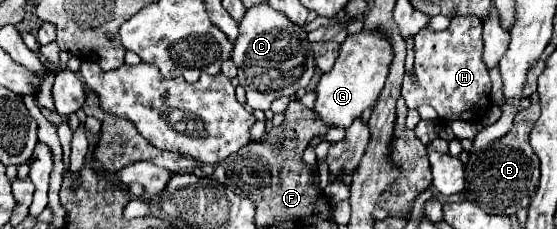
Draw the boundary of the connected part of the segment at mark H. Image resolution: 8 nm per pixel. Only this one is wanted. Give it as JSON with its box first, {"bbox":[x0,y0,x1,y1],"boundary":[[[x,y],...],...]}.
{"bbox":[404,17,490,121],"boundary":[[[454,17],[452,21],[450,21],[450,27],[446,29],[446,31],[428,31],[428,29],[422,29],[422,31],[418,31],[416,35],[414,35],[414,79],[404,79],[404,101],[406,101],[406,105],[408,105],[408,109],[416,109],[418,105],[422,105],[422,103],[428,103],[428,105],[432,105],[434,109],[436,109],[436,113],[438,113],[438,119],[442,119],[442,121],[448,121],[448,119],[462,119],[462,121],[470,121],[470,119],[474,119],[474,115],[482,109],[482,107],[488,107],[488,103],[490,103],[490,77],[488,77],[488,69],[486,69],[486,65],[484,65],[484,61],[482,61],[482,47],[484,47],[484,41],[482,41],[482,21],[478,19],[478,17]]]}

